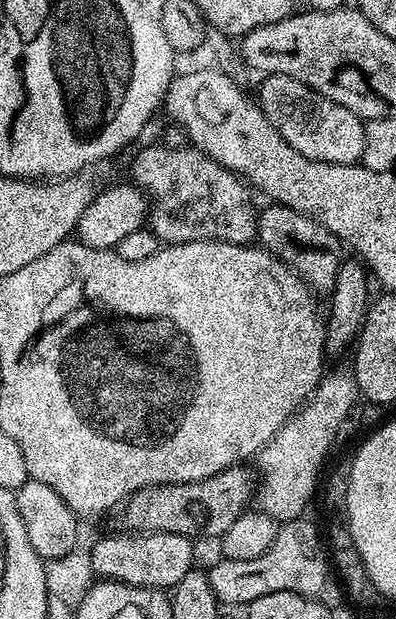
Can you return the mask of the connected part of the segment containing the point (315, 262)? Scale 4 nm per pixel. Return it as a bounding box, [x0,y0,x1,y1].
[257,203,343,295]

